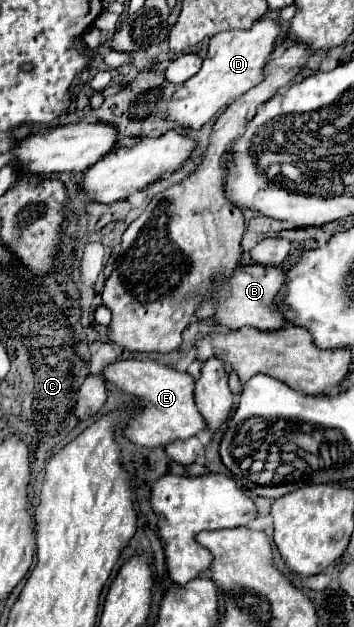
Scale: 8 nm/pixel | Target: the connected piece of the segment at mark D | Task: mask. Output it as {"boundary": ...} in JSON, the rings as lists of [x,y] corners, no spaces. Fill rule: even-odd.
{"boundary":[[[259,18],[251,30],[229,30],[215,34],[209,42],[207,58],[203,60],[201,70],[173,94],[167,110],[169,118],[191,128],[201,128],[207,124],[219,110],[225,110],[235,98],[243,96],[265,78],[263,68],[269,62],[277,36],[279,24],[273,18]]]}

